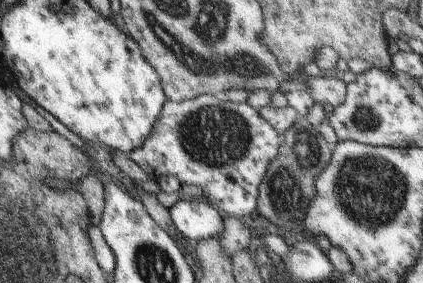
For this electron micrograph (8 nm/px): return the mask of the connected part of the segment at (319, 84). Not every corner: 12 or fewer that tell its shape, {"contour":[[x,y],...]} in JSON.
{"contour":[[340,74],[311,77],[307,92],[314,102],[339,106],[346,99]]}

